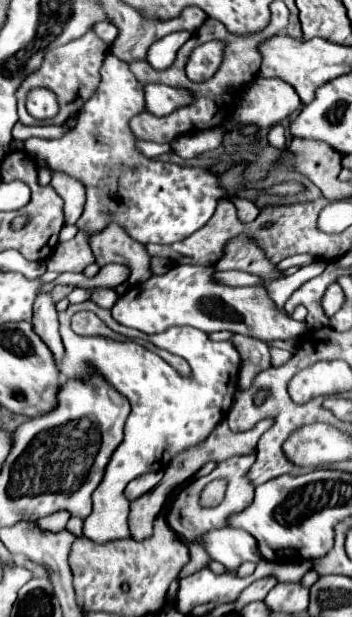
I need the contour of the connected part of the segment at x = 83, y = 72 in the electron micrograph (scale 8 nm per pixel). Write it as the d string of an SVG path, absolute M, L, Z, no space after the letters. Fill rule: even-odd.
M88 31L86 35L82 35L80 39L68 43L68 45L62 45L62 47L56 47L56 49L48 51L46 57L44 57L44 61L42 61L42 67L36 73L28 75L26 81L20 85L20 89L16 93L20 123L24 123L24 125L42 125L44 123L40 119L30 117L30 113L26 111L26 95L34 87L50 89L58 97L60 111L58 111L58 115L54 119L46 119L46 123L64 123L70 115L74 115L76 111L80 111L82 105L84 105L84 101L90 99L90 95L98 87L100 67L102 67L102 61L106 57L106 51L108 51L108 45L94 31Z

